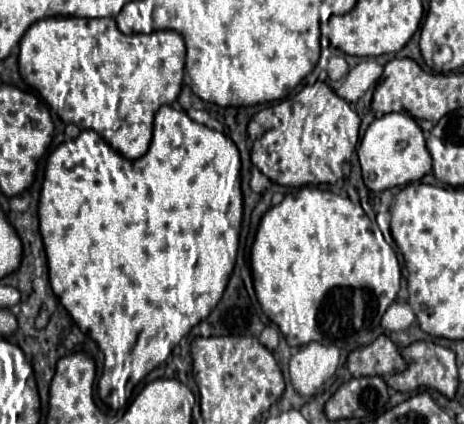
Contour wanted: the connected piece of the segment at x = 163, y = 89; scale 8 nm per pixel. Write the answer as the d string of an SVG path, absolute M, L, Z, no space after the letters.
M49 17L33 23L27 33L21 39L21 51L19 51L19 73L23 81L33 87L45 101L47 105L63 119L63 123L75 123L79 129L93 129L99 133L113 149L117 149L125 159L139 159L147 153L149 143L151 143L151 131L153 131L153 117L161 105L169 105L179 97L181 85L183 85L183 69L185 69L185 43L183 37L177 31L153 31L149 35L133 35L127 37L117 29L115 19L83 19L83 17Z

